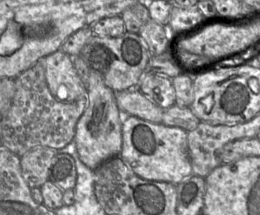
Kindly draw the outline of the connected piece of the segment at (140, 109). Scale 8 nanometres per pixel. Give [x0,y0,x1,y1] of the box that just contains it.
[115,90,164,123]

